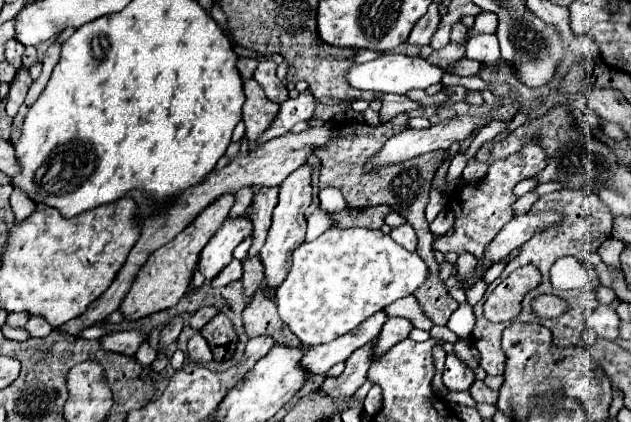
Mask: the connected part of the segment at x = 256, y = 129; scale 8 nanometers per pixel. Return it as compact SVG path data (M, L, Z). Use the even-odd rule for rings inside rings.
M244 80L242 87L246 95L246 103L242 107L242 119L246 123L246 137L250 141L256 141L262 131L268 129L272 119L278 113L278 103L272 103L264 97L261 86L254 80Z

